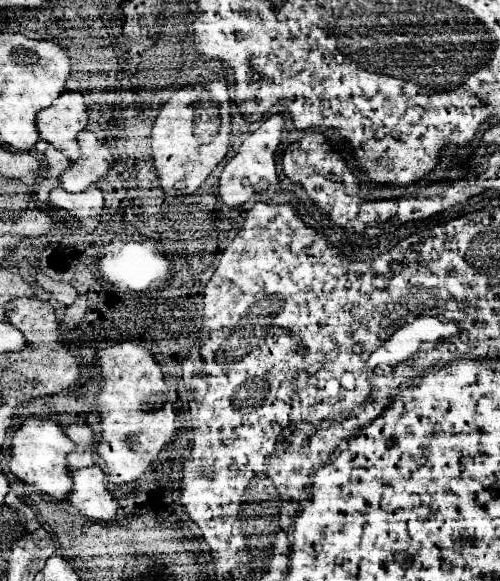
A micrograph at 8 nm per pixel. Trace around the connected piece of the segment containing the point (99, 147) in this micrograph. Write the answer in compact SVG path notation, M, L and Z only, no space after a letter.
M82 131L78 135L78 143L82 155L70 163L66 173L60 175L60 187L68 193L80 193L100 181L114 163L110 149L98 141L92 131Z

